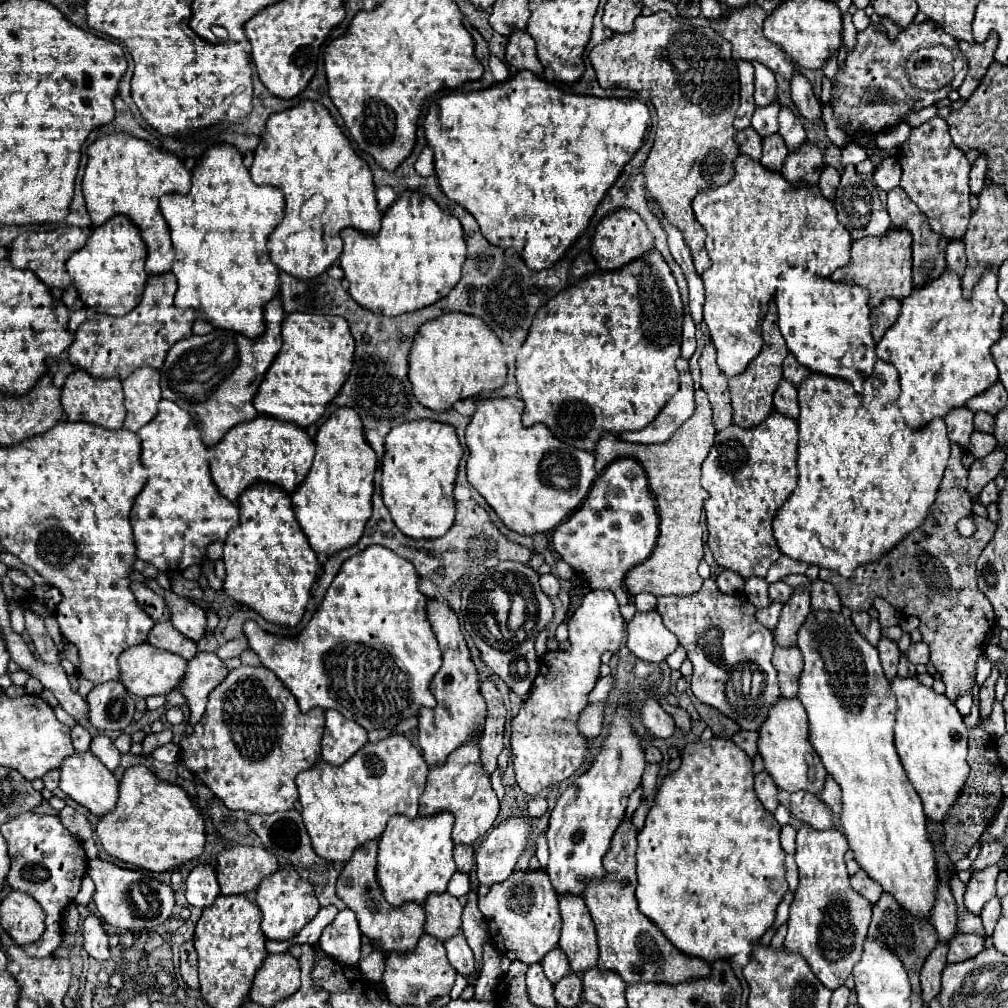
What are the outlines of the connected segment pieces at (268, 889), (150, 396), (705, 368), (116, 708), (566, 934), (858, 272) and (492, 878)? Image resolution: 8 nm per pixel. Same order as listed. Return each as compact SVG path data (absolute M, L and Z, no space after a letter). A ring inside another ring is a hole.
M286 865L260 881L256 891L256 905L264 915L262 931L266 939L274 939L274 941L292 941L302 931L302 927L314 919L314 915L320 909L312 885L306 883L292 865Z
M140 367L122 381L122 387L126 399L126 419L122 427L138 431L158 411L158 401L162 399L160 375L152 367Z
M712 343L704 345L700 355L700 371L702 371L702 389L708 393L714 411L716 429L724 429L732 423L732 405L728 393L728 379L716 363L716 347Z
M110 681L94 687L86 697L90 705L90 723L102 731L124 731L134 717L134 701L120 681Z
M564 893L558 897L558 903L562 913L562 933L558 945L568 955L572 971L584 973L598 961L596 929L592 917L580 895Z
M890 227L880 237L862 237L852 243L850 263L832 273L834 281L854 281L870 289L870 305L880 305L886 297L908 297L914 289L912 283L912 237L906 229Z
M508 819L492 829L476 849L476 877L484 887L502 883L526 849L530 825L524 819Z

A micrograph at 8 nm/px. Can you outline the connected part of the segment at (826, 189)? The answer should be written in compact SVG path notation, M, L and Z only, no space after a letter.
M826 165L826 167L822 169L820 181L818 181L818 187L822 189L822 195L824 195L826 199L830 199L830 201L832 201L832 199L834 199L834 193L836 193L838 183L840 183L840 173L838 173L838 169L834 169L834 167Z

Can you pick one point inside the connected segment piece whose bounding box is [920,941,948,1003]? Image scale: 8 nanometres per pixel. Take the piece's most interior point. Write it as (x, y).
(930, 975)

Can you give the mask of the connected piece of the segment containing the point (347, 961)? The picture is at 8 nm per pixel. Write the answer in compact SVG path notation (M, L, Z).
M344 909L336 919L322 931L320 947L324 953L334 957L344 965L356 965L360 959L362 933L358 929L358 919L350 909Z

